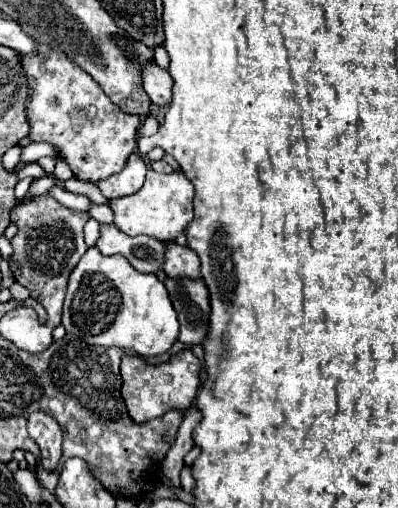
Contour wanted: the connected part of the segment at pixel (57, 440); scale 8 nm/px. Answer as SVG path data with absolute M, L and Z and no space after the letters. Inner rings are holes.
M42 411L30 415L28 419L28 433L40 447L40 461L46 471L54 471L58 465L58 459L62 455L62 439L64 429L56 423L56 419L50 419L50 415L42 415Z

